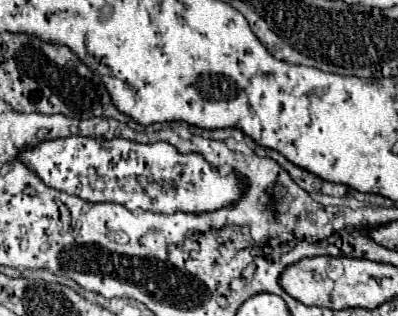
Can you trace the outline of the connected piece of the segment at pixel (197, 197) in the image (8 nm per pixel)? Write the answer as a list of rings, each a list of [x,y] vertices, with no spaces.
[[[66,137],[56,141],[44,141],[38,147],[32,147],[20,155],[20,159],[34,171],[38,177],[54,189],[66,191],[90,203],[120,203],[126,209],[144,209],[152,213],[210,213],[220,207],[236,205],[248,189],[248,181],[244,181],[238,173],[222,175],[216,167],[212,167],[200,153],[180,153],[170,143],[134,143],[128,139],[98,139],[98,137]]]

